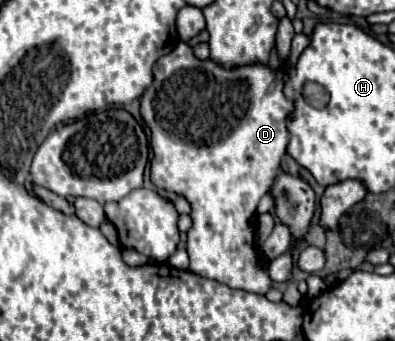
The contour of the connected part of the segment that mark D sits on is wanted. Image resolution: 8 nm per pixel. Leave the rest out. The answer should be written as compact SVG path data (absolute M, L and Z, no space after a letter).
M179 42L173 52L169 52L167 56L157 60L155 80L153 80L151 88L147 88L147 92L141 96L141 114L143 114L145 122L151 128L151 146L153 146L153 154L155 154L155 158L151 162L151 180L153 180L155 186L159 186L159 188L163 188L167 192L183 194L191 202L191 208L193 208L193 212L191 212L193 228L187 234L189 236L187 238L187 252L189 252L189 258L191 258L189 270L199 274L199 276L205 276L205 278L217 280L221 284L227 284L229 288L239 288L239 290L247 290L247 292L261 294L261 296L265 296L267 290L271 288L271 278L267 276L265 262L259 258L259 254L255 250L255 230L253 230L251 220L255 220L255 208L257 208L259 200L267 194L267 188L271 188L271 184L275 182L275 176L279 172L279 162L281 162L281 156L285 154L287 140L289 140L289 136L287 136L287 116L291 112L291 104L287 104L287 98L283 96L283 84L285 84L285 78L283 78L281 70L273 72L263 64L225 70L219 64L215 64L213 60L203 62L203 60L195 58L191 46L185 44L185 42Z

